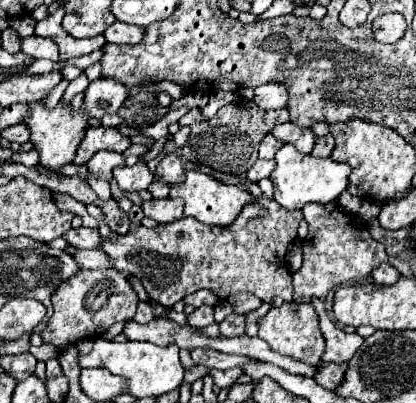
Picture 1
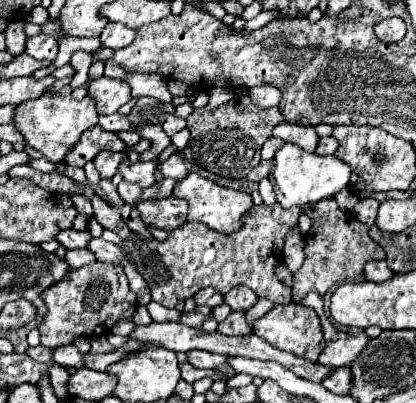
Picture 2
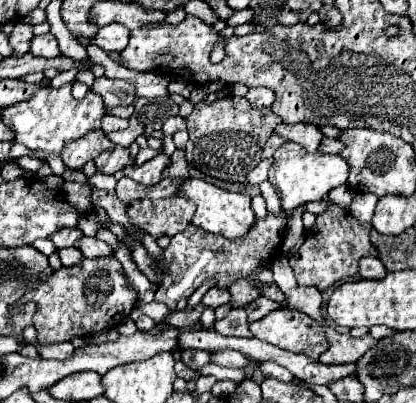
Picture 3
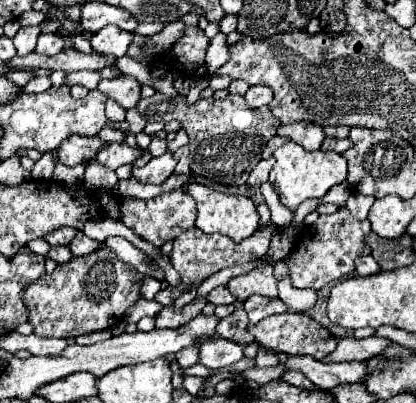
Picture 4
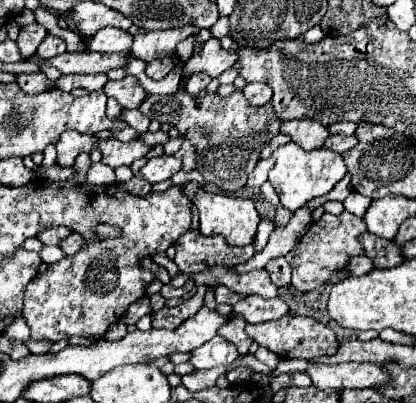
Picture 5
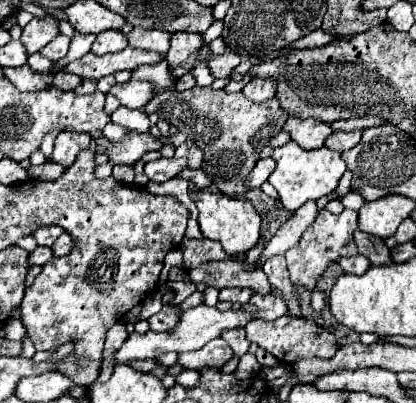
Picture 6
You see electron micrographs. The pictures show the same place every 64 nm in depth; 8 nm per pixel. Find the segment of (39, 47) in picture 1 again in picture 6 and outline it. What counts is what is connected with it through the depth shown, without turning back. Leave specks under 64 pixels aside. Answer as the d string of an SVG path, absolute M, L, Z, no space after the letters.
M58 34L50 44L46 44L46 46L40 50L40 54L42 54L42 56L46 56L48 60L52 60L52 62L58 62L60 58L64 58L64 56L66 56L68 46L70 46L70 38L68 38L68 36Z

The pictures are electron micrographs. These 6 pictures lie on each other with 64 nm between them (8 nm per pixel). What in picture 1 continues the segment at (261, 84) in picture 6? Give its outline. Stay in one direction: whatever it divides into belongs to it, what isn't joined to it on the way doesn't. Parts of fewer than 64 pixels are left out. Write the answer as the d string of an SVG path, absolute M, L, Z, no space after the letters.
M266 82L254 90L254 102L262 110L278 110L288 104L288 88L280 82Z

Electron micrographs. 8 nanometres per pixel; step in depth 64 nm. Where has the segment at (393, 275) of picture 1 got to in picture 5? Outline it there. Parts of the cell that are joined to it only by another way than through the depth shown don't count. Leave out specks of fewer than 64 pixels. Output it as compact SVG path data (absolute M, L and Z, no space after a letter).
M356 256L356 258L350 260L348 270L350 270L354 276L364 276L364 274L372 272L374 266L372 266L372 260L370 260L368 256Z

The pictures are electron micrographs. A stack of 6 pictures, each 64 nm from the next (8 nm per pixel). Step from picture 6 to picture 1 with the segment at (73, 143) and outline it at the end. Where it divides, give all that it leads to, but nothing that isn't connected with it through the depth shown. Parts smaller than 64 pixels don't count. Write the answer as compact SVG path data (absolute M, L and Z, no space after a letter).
M104 126L88 128L84 140L80 142L80 148L78 148L74 164L86 164L100 150L124 152L130 146L132 146L130 138L124 136L124 134L120 134L116 128L104 128Z

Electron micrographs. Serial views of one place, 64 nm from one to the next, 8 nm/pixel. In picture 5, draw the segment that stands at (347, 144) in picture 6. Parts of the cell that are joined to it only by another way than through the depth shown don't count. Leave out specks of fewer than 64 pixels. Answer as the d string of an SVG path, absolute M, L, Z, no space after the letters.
M328 136L324 142L324 148L340 152L340 154L354 146L356 146L356 136Z

